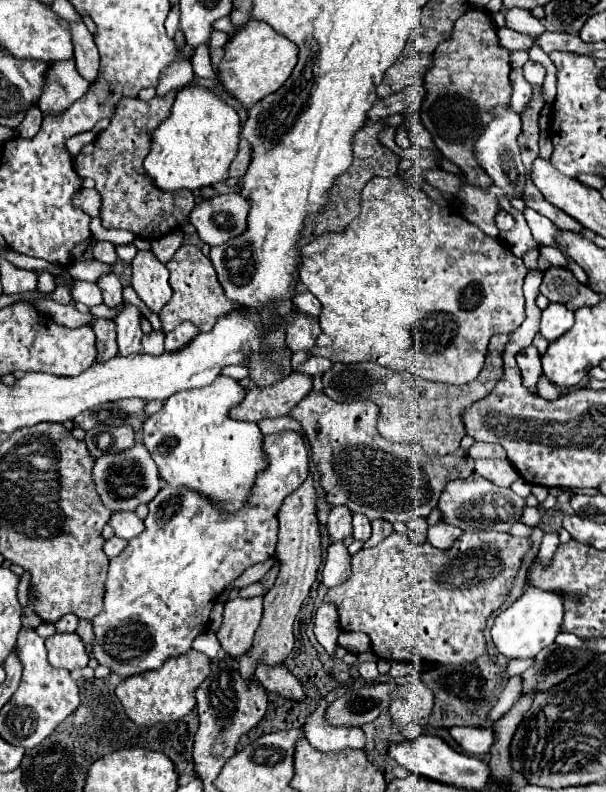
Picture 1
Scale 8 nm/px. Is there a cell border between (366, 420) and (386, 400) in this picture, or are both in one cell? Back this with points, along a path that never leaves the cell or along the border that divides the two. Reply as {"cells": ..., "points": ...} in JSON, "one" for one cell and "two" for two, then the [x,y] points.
{"cells":"two","points":[[345,403],[363,400],[370,400],[376,403],[377,408],[380,408],[377,428],[382,437],[388,438]]}

